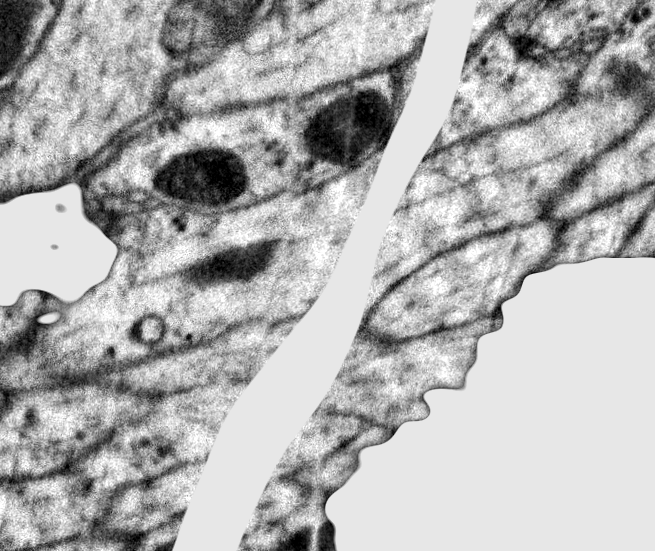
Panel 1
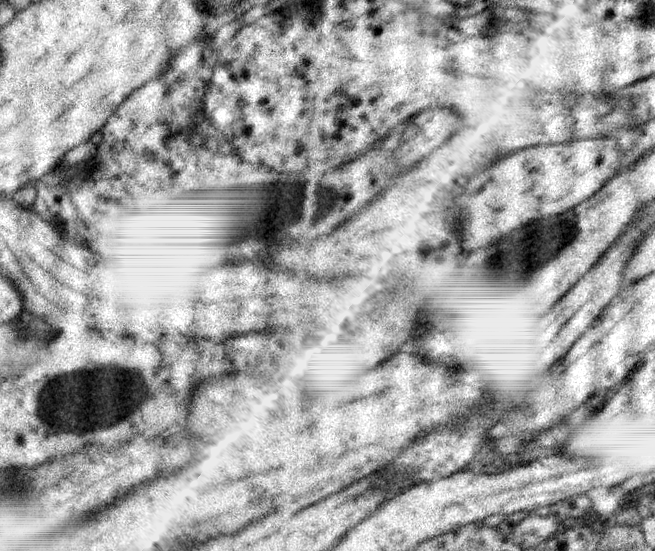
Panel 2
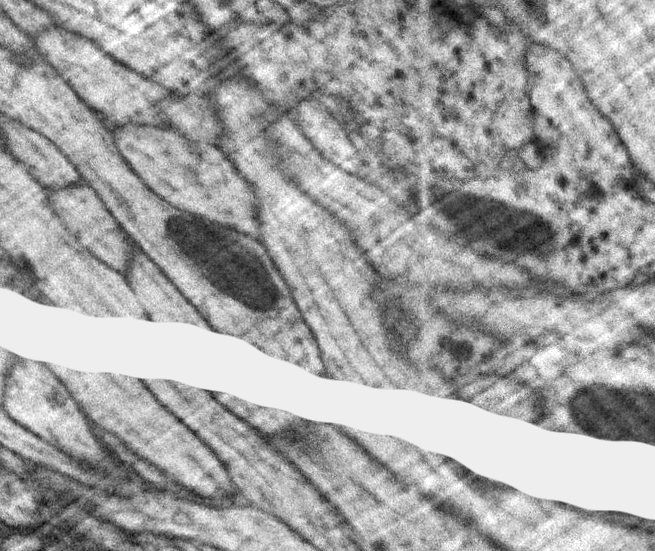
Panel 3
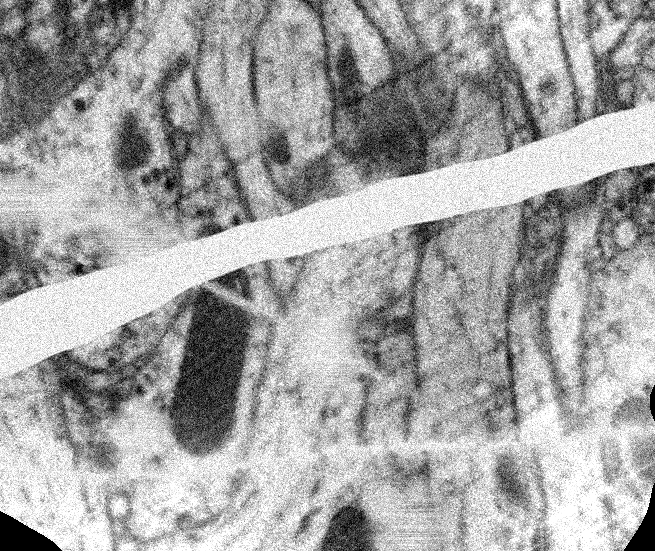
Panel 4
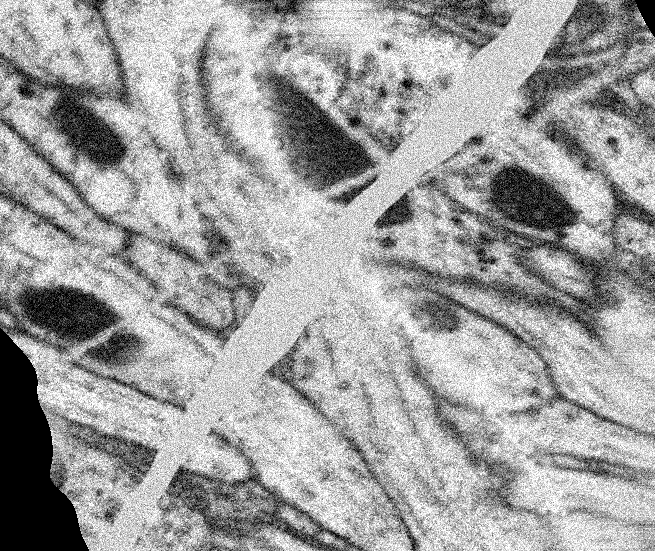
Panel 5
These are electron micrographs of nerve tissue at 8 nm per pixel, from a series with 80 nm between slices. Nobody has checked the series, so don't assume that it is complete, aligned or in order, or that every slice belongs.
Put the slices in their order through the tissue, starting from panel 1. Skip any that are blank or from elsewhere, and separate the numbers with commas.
1, 5, 4, 2, 3

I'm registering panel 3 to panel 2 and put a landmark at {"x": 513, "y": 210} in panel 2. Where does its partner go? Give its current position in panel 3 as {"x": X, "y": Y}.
{"x": 230, "y": 217}

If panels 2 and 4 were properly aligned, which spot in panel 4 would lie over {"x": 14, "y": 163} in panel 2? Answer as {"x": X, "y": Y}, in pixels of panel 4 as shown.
{"x": 96, "y": 545}

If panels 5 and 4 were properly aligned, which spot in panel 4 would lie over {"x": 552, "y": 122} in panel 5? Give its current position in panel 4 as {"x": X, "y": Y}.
{"x": 53, "y": 164}

